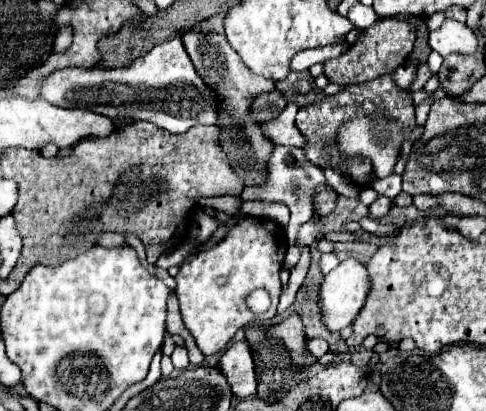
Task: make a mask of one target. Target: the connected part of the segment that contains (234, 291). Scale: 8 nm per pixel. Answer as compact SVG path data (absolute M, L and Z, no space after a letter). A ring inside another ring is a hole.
M245 218L235 224L235 228L231 228L215 248L201 250L189 264L181 264L179 274L175 276L175 294L179 298L183 322L205 356L223 350L239 328L275 316L281 294L279 272L285 252L287 238L283 226L267 218ZM257 288L265 288L271 294L271 308L263 316L249 312L245 304L249 292Z

